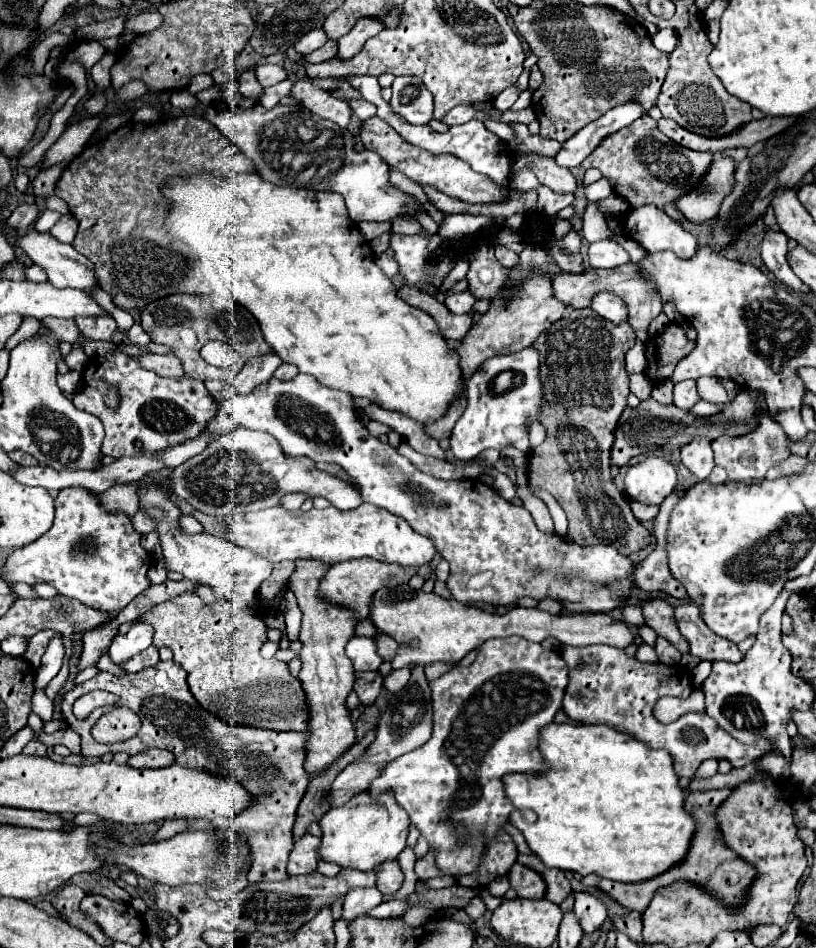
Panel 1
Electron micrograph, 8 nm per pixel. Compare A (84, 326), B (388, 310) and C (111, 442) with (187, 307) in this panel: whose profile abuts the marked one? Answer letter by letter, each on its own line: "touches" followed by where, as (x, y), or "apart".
A: apart
B: touches (250, 312)
C: touches (193, 378)

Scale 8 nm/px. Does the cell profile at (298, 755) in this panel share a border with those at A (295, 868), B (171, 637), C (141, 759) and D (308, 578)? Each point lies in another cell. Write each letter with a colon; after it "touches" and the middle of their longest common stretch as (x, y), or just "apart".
A: touches (288, 858)
B: touches (221, 719)
C: touches (157, 747)
D: touches (305, 756)

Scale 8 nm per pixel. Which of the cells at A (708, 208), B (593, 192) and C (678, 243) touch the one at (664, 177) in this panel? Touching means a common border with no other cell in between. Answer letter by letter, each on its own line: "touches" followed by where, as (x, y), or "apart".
A: touches (693, 190)
B: touches (608, 182)
C: touches (658, 208)

